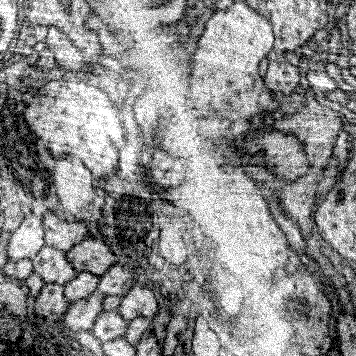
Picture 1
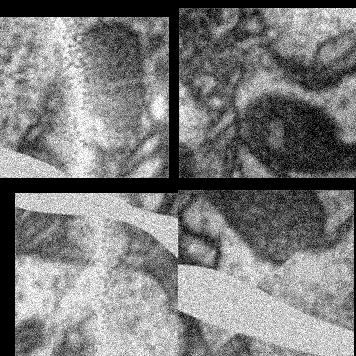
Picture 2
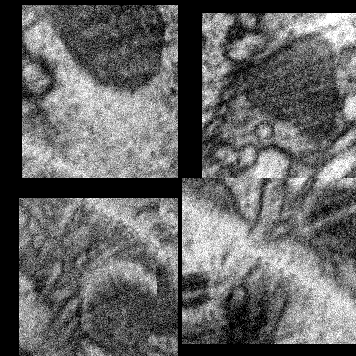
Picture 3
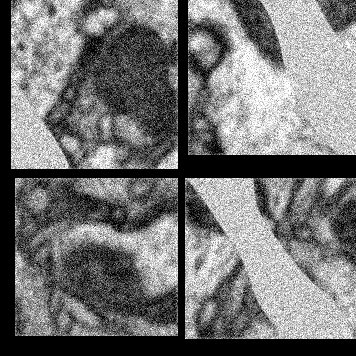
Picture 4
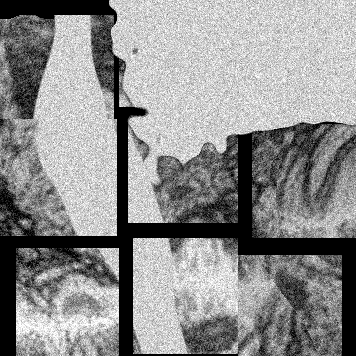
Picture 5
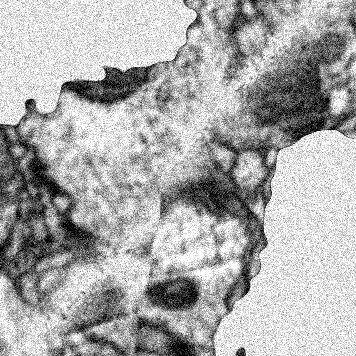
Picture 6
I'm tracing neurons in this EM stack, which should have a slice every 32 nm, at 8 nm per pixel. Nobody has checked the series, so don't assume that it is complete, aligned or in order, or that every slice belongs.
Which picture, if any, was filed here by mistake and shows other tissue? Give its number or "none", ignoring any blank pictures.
1

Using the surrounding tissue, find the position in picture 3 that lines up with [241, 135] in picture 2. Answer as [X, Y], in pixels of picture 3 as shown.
[82, 328]

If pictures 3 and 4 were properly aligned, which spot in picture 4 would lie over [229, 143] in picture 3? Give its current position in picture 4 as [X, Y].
[71, 132]

